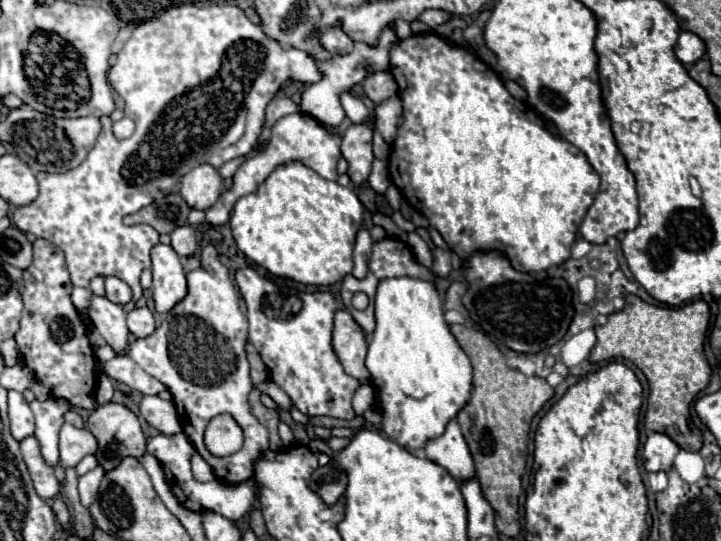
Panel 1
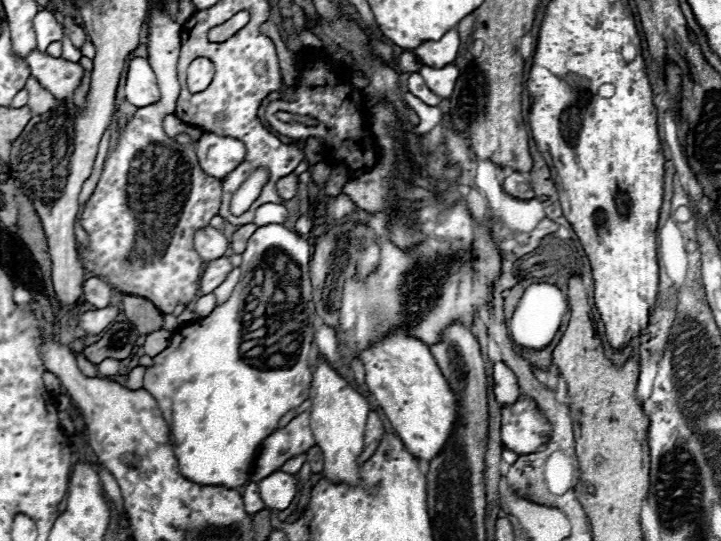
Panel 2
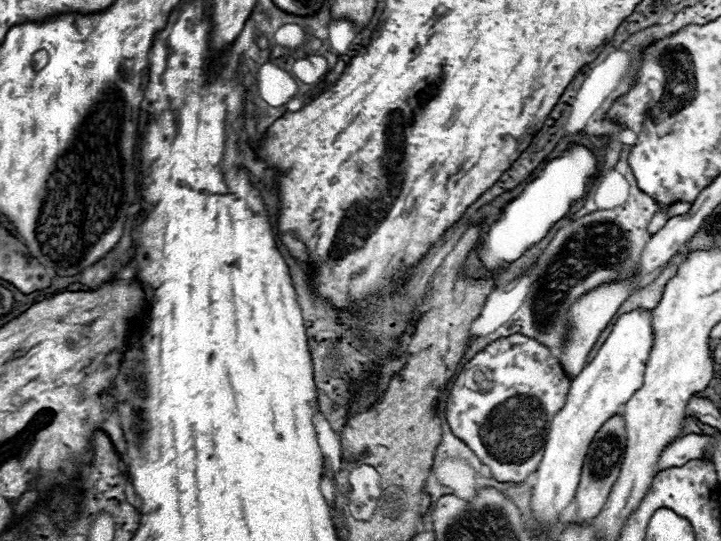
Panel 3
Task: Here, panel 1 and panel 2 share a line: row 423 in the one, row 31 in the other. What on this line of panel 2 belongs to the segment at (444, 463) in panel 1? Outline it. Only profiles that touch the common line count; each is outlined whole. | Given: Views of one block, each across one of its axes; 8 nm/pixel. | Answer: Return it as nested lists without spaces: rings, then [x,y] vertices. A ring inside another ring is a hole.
[[[450,30],[448,34],[444,34],[444,38],[436,40],[436,42],[424,42],[422,46],[418,46],[414,50],[414,54],[418,56],[418,60],[424,66],[432,66],[432,68],[444,68],[448,64],[454,62],[456,52],[458,52],[458,32]]]

